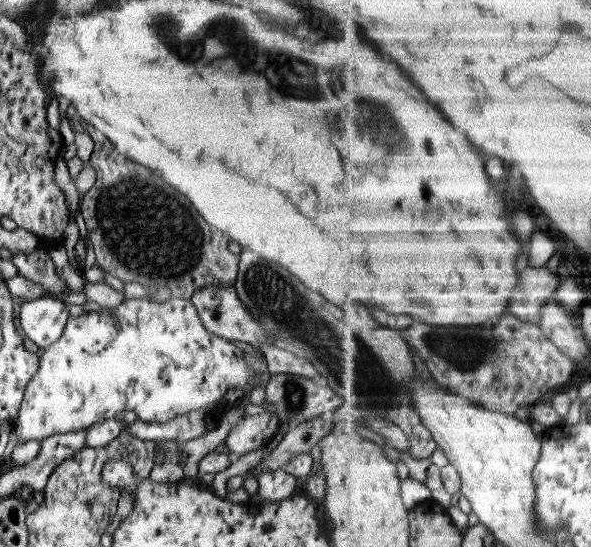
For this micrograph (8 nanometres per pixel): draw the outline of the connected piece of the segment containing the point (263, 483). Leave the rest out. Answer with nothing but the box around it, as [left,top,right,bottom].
[257,468,298,502]

